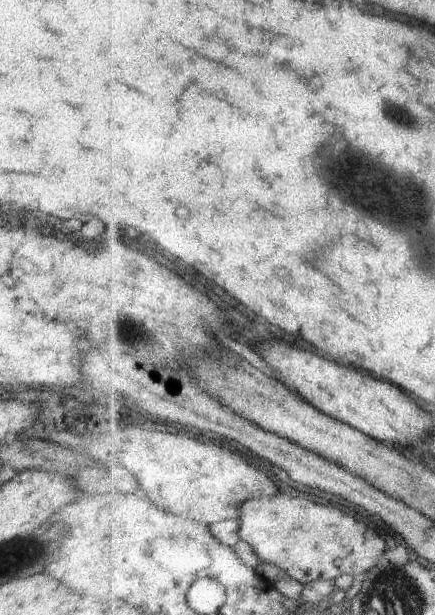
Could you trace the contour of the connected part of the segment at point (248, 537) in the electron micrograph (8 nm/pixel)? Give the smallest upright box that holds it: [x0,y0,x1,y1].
[241,496,387,585]

